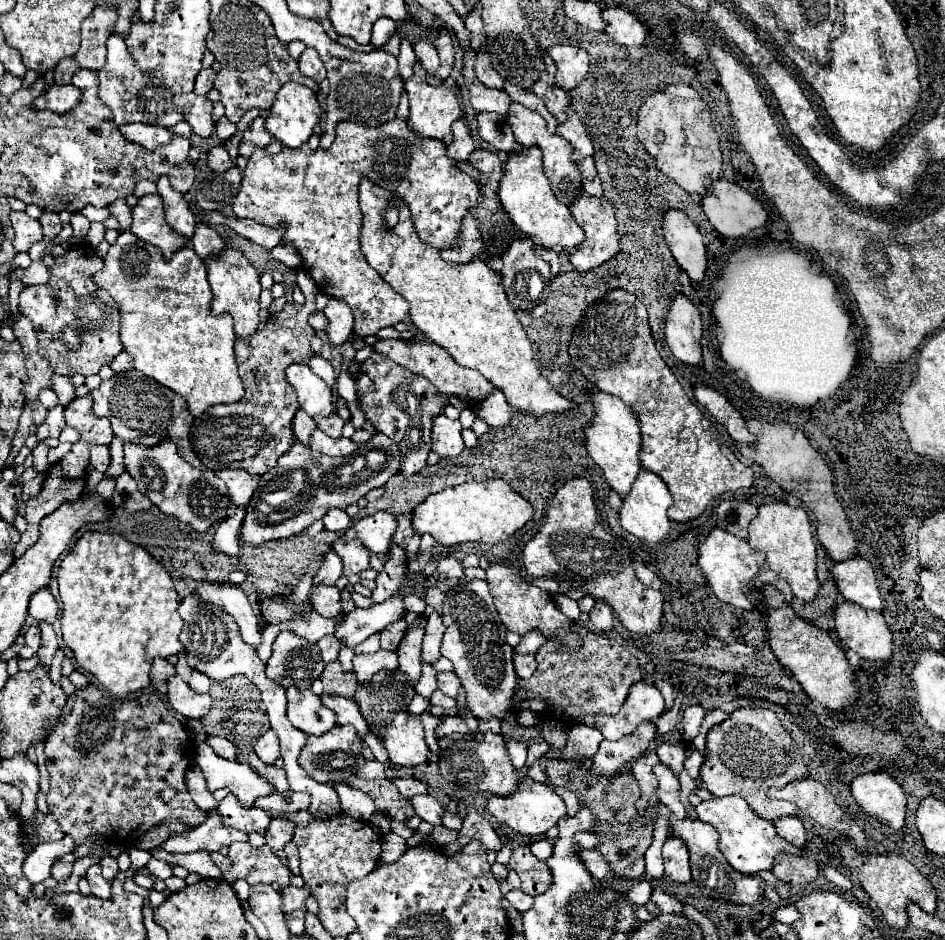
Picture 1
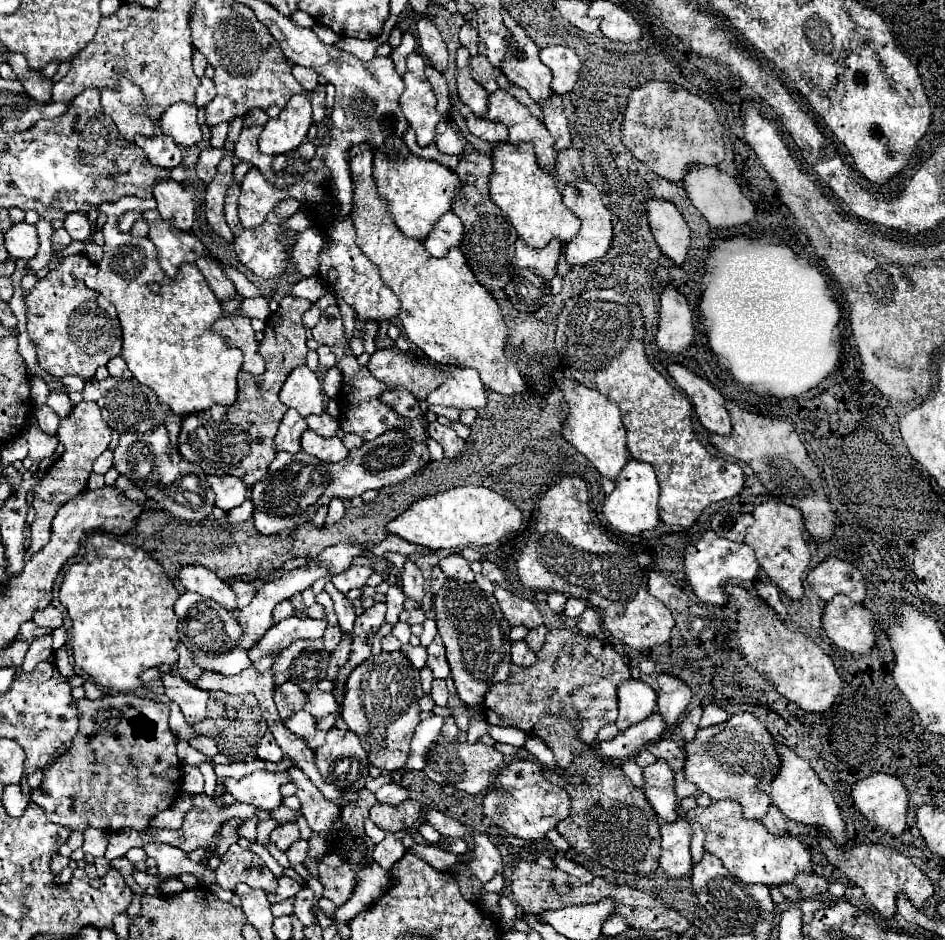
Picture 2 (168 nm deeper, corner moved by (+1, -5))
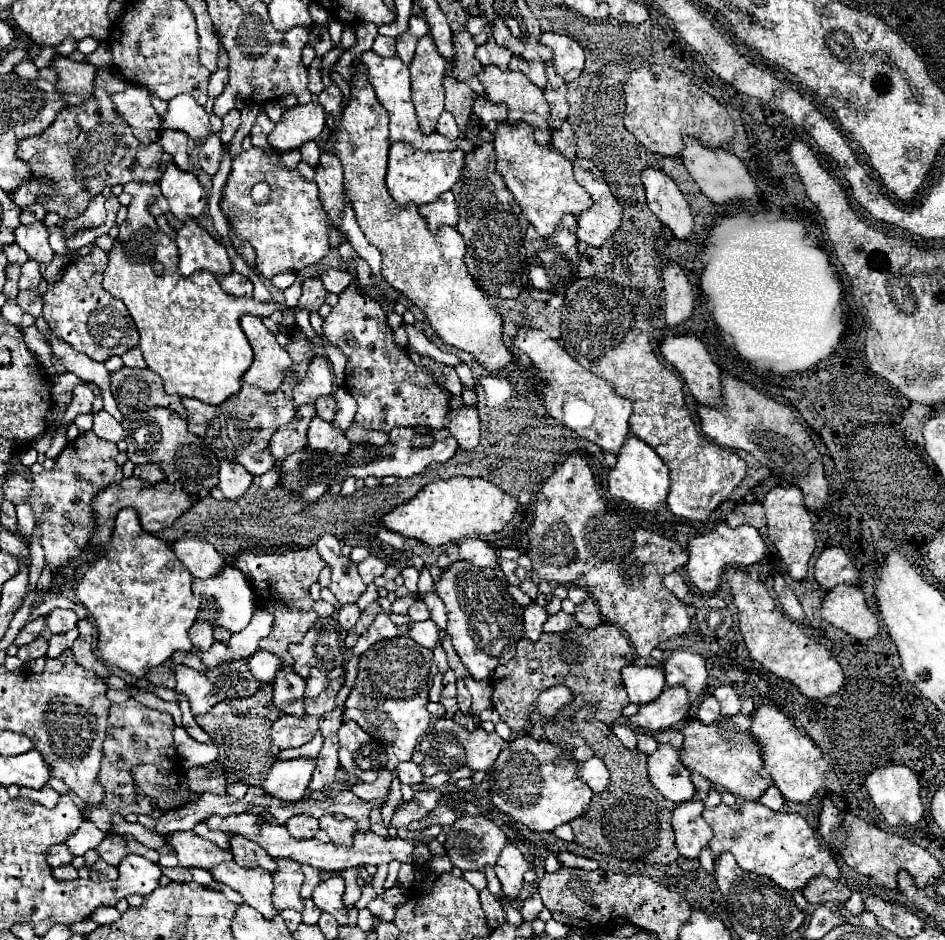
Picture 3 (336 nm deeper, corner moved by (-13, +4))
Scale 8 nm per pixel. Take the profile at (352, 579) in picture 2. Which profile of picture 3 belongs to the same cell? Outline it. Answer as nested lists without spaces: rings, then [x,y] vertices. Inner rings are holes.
[[[368,555],[368,557],[358,565],[358,571],[360,571],[360,575],[362,575],[362,581],[364,581],[366,585],[370,585],[376,577],[384,575],[386,563],[384,563],[382,559],[374,557],[374,555]]]

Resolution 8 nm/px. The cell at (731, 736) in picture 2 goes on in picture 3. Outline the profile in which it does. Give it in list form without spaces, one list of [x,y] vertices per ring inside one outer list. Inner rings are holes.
[[[742,713],[734,717],[722,717],[720,721],[714,721],[712,725],[704,725],[698,719],[692,719],[680,731],[684,735],[684,745],[678,751],[680,761],[690,771],[696,771],[702,777],[710,779],[712,783],[722,785],[726,791],[736,793],[737,796],[744,797],[744,799],[756,801],[758,795],[762,795],[772,785],[772,779],[758,775],[764,761],[762,761],[756,741],[748,735],[750,725],[752,725],[752,719]]]

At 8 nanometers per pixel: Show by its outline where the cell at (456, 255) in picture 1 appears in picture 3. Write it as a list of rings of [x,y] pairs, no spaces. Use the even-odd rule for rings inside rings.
[[[450,191],[440,195],[436,203],[426,203],[424,207],[418,207],[420,215],[428,219],[428,225],[432,231],[436,231],[440,225],[452,225],[456,227],[458,223],[458,211],[456,211],[456,201]]]

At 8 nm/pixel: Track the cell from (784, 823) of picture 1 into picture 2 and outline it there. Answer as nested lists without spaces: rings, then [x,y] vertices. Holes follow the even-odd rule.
[[[770,808],[770,812],[762,818],[762,824],[774,834],[774,836],[788,836],[788,828],[786,828],[786,816],[782,816],[782,812],[778,812],[778,808]]]

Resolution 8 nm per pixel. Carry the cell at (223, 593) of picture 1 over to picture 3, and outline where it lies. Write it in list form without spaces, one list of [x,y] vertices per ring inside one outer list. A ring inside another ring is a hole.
[[[178,539],[172,543],[172,551],[196,579],[208,579],[220,573],[226,565],[224,557],[208,541],[202,539]]]

